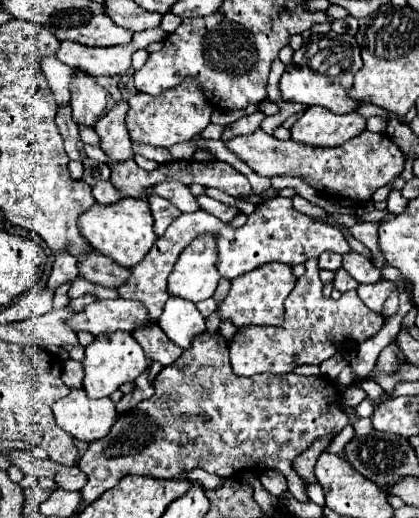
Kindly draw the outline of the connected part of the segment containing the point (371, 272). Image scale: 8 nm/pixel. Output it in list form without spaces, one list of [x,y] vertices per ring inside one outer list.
[[[356,252],[344,254],[342,268],[348,270],[348,274],[360,284],[376,284],[380,280],[380,270],[368,258],[364,258]]]

